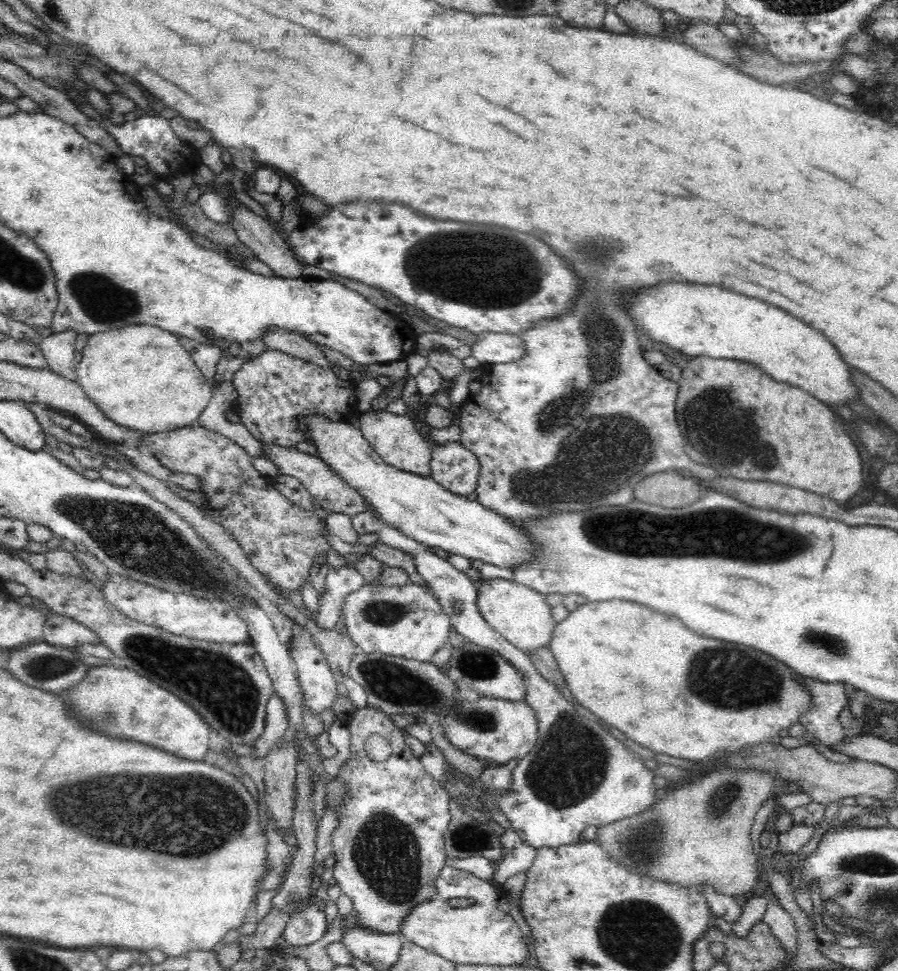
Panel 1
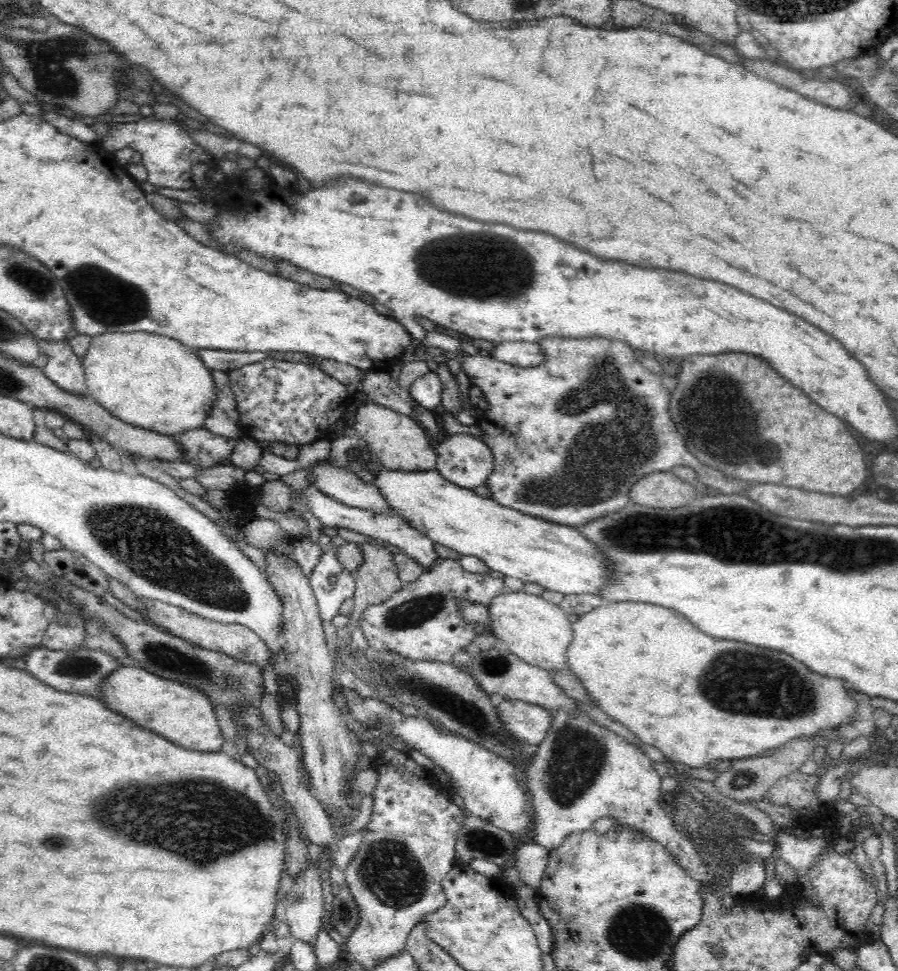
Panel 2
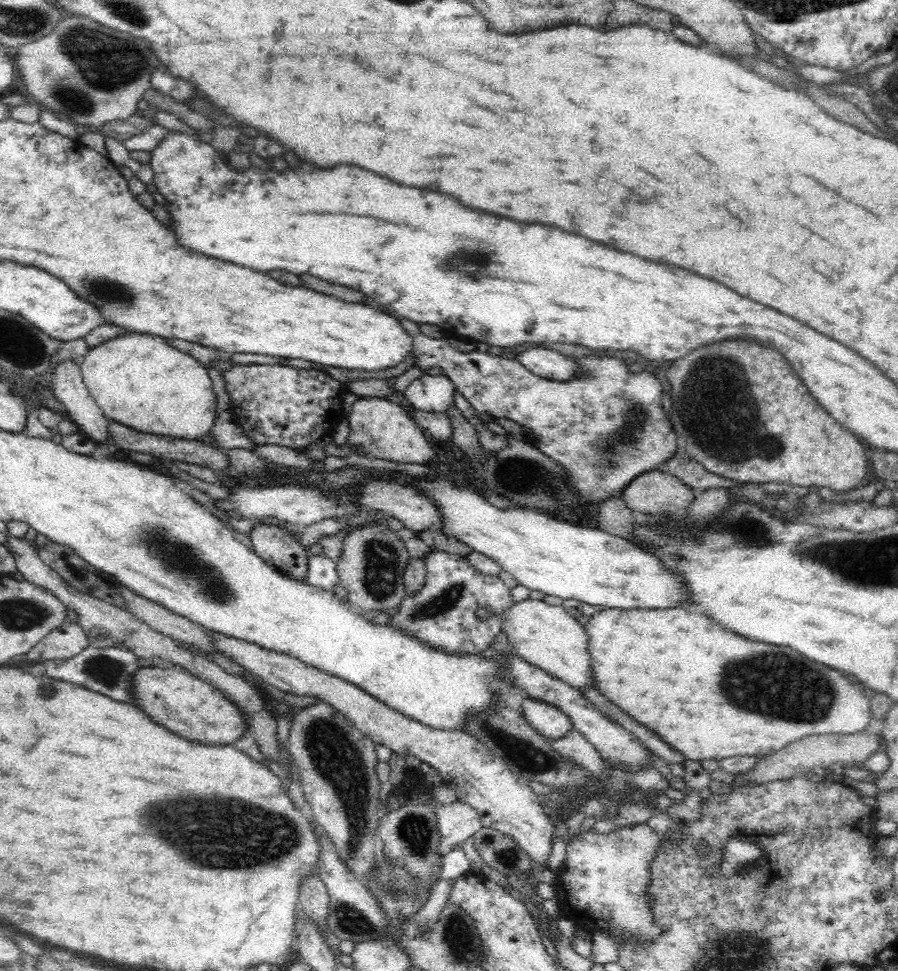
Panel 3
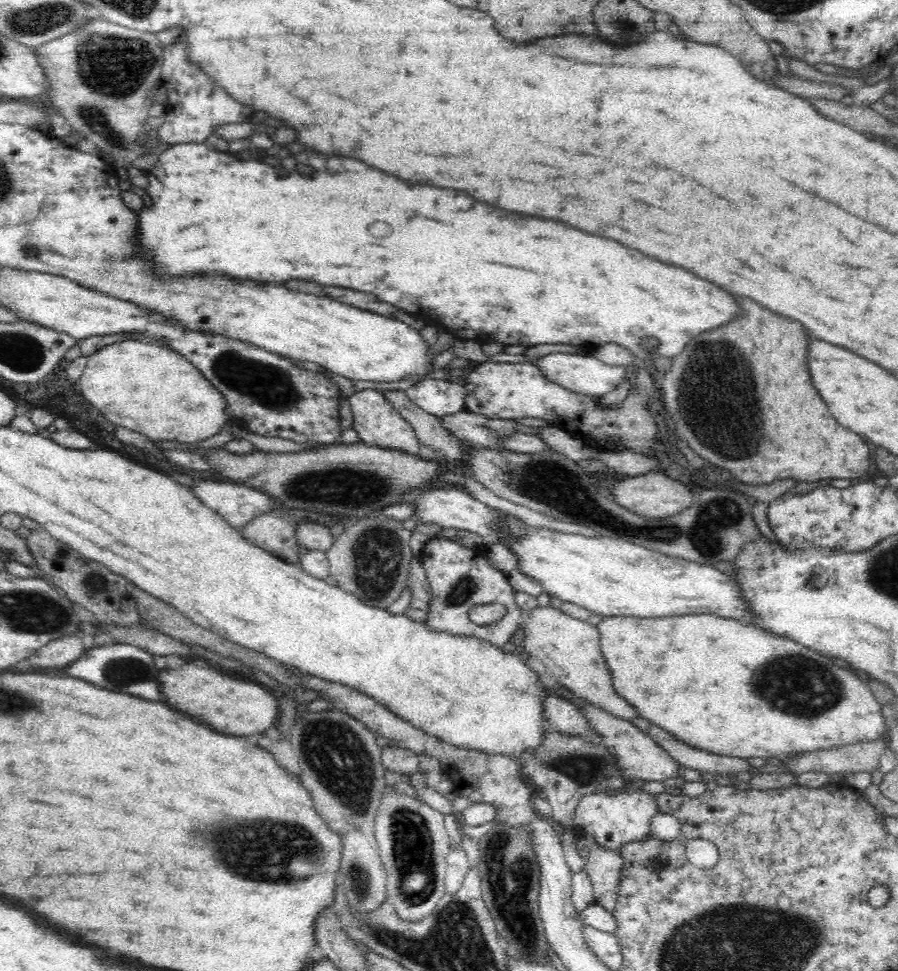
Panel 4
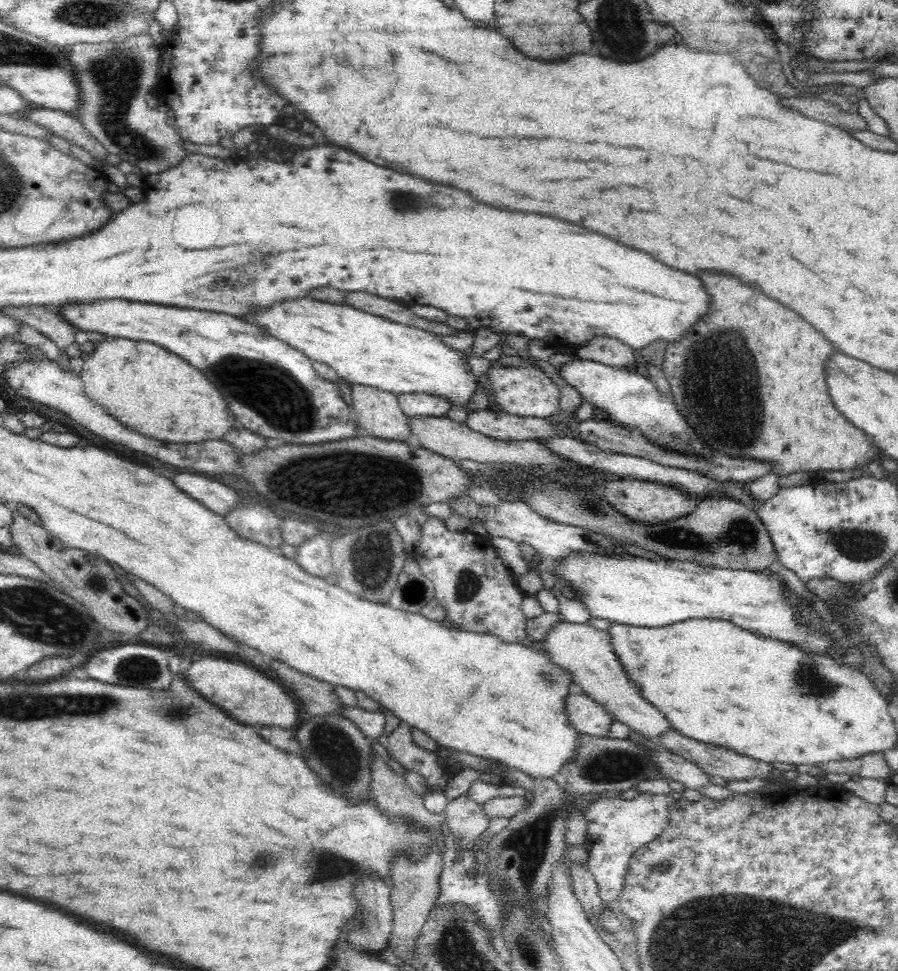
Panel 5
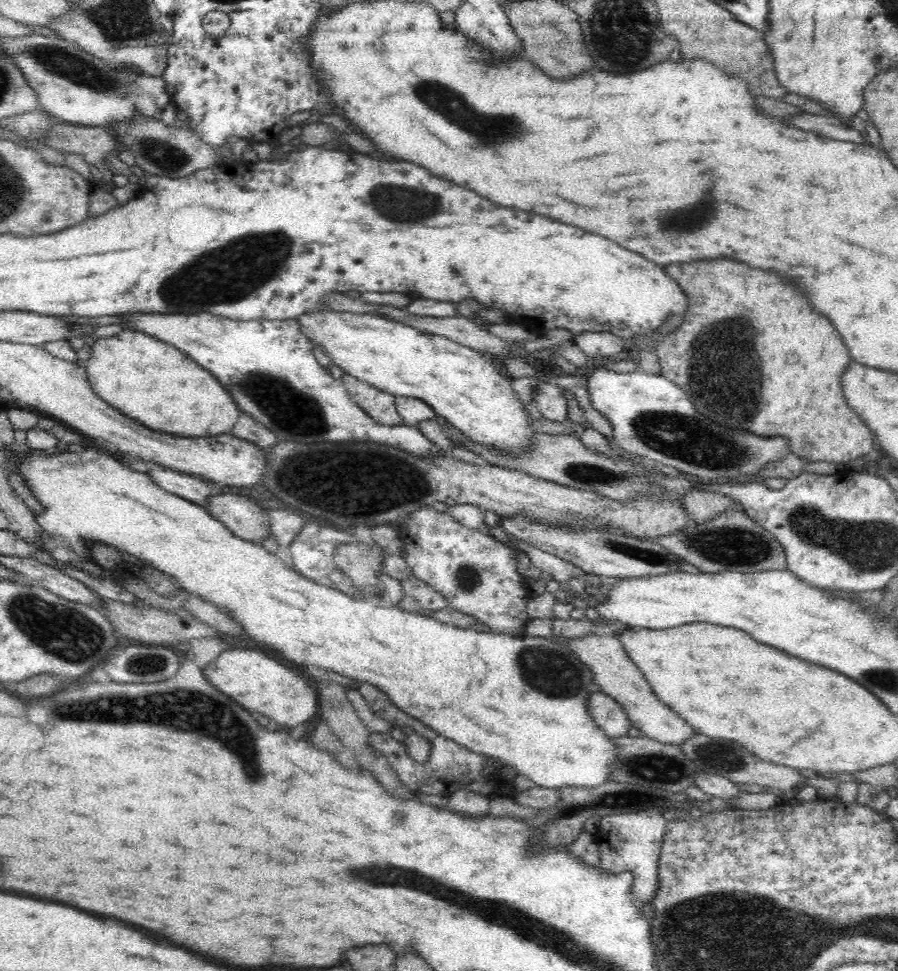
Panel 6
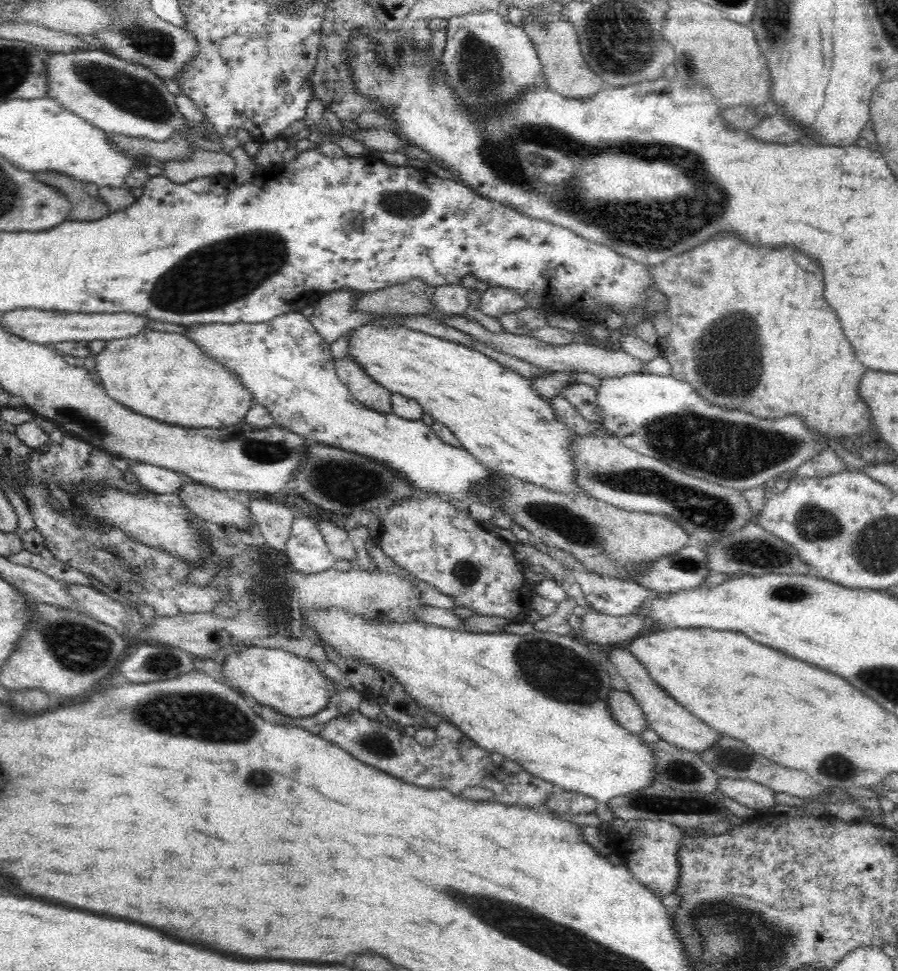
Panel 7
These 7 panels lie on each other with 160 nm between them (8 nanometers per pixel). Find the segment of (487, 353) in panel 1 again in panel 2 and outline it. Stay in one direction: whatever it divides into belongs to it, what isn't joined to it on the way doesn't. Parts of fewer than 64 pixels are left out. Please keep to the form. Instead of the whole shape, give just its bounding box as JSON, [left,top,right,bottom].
[488,341,546,368]

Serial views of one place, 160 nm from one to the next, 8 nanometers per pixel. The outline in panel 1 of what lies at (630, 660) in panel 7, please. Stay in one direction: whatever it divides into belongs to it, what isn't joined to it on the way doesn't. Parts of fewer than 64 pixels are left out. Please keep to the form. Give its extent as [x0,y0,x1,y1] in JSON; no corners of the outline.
[476,578,556,655]

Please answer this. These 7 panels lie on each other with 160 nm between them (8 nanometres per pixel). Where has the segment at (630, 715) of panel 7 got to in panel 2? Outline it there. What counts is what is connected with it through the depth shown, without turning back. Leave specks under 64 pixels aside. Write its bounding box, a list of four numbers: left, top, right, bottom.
[496,699,552,746]

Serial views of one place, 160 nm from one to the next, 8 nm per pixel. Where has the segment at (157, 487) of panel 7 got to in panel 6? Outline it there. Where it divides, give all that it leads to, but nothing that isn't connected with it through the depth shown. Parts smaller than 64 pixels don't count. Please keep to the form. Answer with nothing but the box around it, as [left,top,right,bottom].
[147,465,213,506]

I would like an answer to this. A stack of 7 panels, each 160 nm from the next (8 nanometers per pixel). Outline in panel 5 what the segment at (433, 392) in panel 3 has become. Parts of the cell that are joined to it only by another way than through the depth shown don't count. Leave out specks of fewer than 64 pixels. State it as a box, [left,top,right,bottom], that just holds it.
[397,392,452,417]

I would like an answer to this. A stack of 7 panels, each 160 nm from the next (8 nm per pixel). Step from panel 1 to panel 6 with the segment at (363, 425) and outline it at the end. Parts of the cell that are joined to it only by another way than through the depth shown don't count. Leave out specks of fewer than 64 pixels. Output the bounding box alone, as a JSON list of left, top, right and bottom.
[341,374,404,425]

